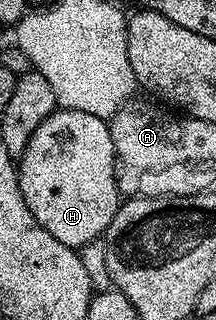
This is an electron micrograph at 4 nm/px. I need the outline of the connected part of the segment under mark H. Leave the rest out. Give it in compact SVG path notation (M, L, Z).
M54 110L29 138L16 168L31 217L55 241L80 249L104 236L119 206L117 154L106 120L91 113Z

